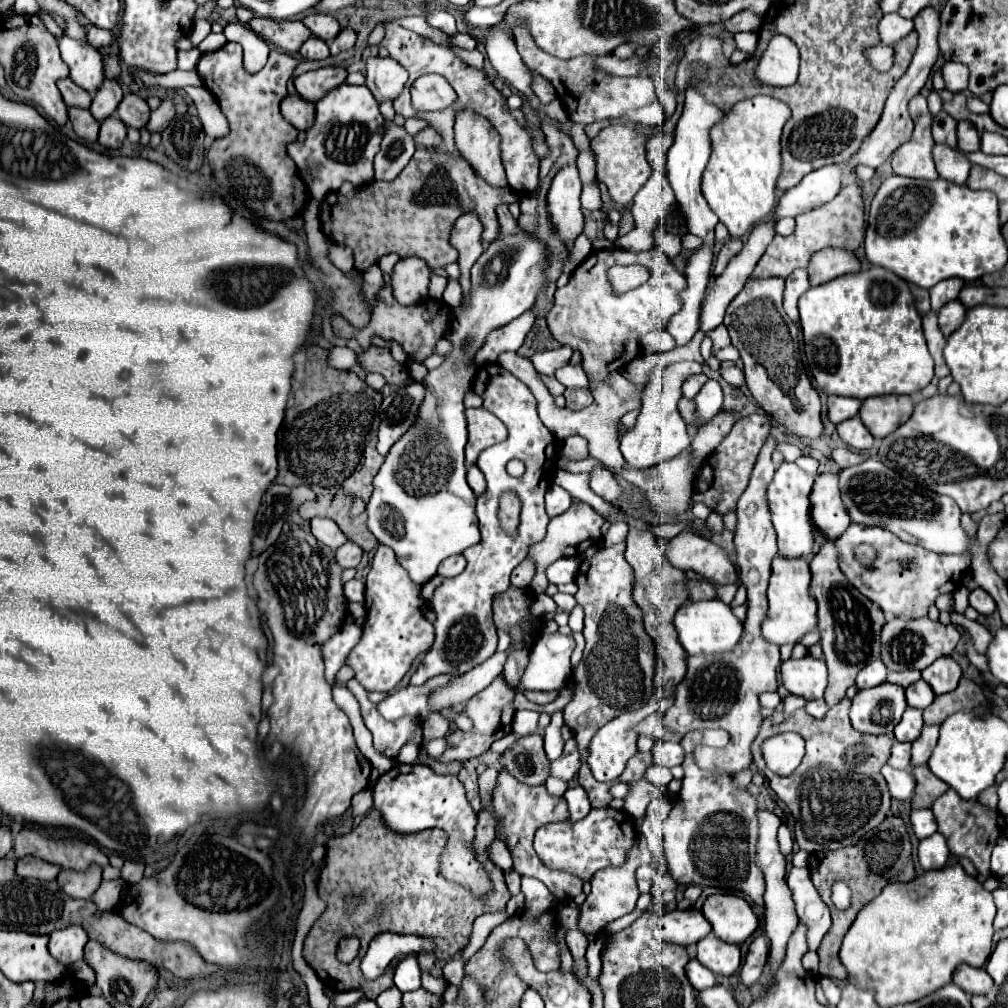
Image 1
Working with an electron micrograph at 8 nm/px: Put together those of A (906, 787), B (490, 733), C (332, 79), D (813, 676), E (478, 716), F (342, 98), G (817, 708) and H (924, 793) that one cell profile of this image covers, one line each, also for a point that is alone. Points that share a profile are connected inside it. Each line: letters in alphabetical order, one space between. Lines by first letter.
A
B E
C
D
F
G
H

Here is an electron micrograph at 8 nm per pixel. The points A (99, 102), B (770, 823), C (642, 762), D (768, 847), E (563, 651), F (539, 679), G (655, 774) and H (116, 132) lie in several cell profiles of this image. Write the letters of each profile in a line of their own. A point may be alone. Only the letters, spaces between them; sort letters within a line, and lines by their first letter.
A
B D
C
E F
G
H

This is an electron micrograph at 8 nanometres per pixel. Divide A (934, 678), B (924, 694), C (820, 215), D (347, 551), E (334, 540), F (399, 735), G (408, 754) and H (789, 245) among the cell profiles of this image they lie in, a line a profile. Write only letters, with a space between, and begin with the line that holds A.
A
B
C H
D
E
F
G

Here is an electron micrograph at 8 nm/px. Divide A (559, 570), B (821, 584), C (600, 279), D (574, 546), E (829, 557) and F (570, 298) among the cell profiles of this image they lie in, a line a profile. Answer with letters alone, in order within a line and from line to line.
A
B E
C F
D

